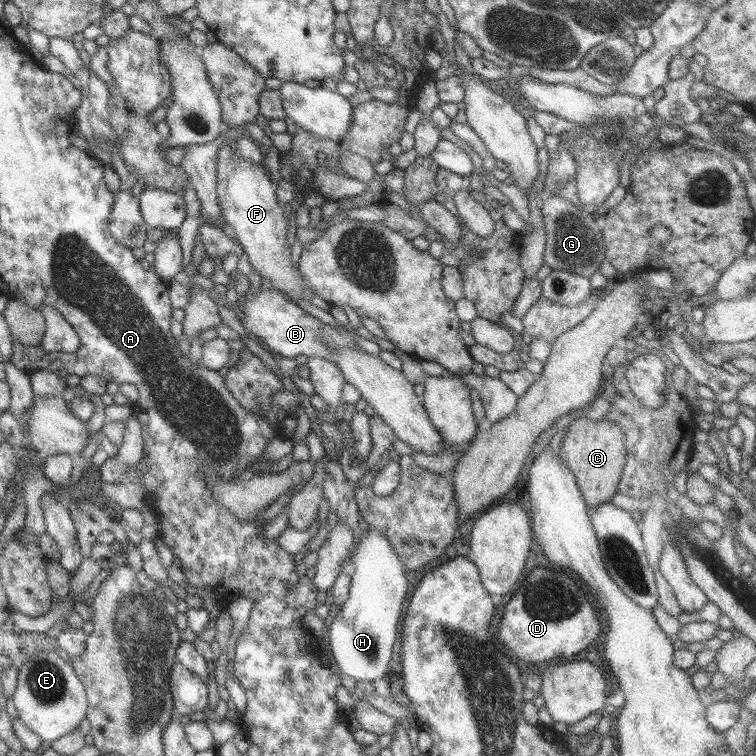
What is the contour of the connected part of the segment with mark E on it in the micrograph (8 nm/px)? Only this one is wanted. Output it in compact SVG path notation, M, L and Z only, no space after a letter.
M39 650L17 669L17 682L10 700L17 719L25 728L37 735L40 742L53 742L79 728L81 720L86 717L87 698L70 663L61 659L56 651Z

